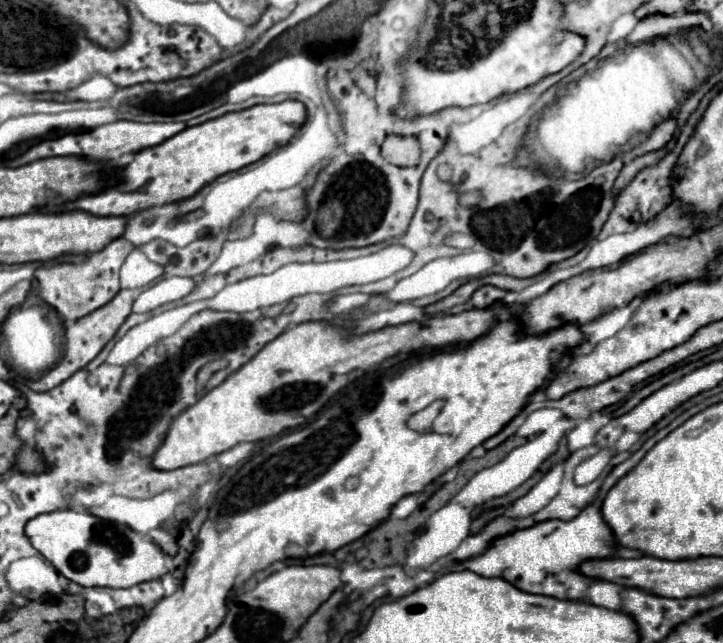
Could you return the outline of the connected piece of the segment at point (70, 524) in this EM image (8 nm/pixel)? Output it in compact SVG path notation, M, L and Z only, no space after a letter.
M56 510L32 518L24 528L30 544L68 580L80 586L128 588L168 572L164 552L136 530L88 512Z

